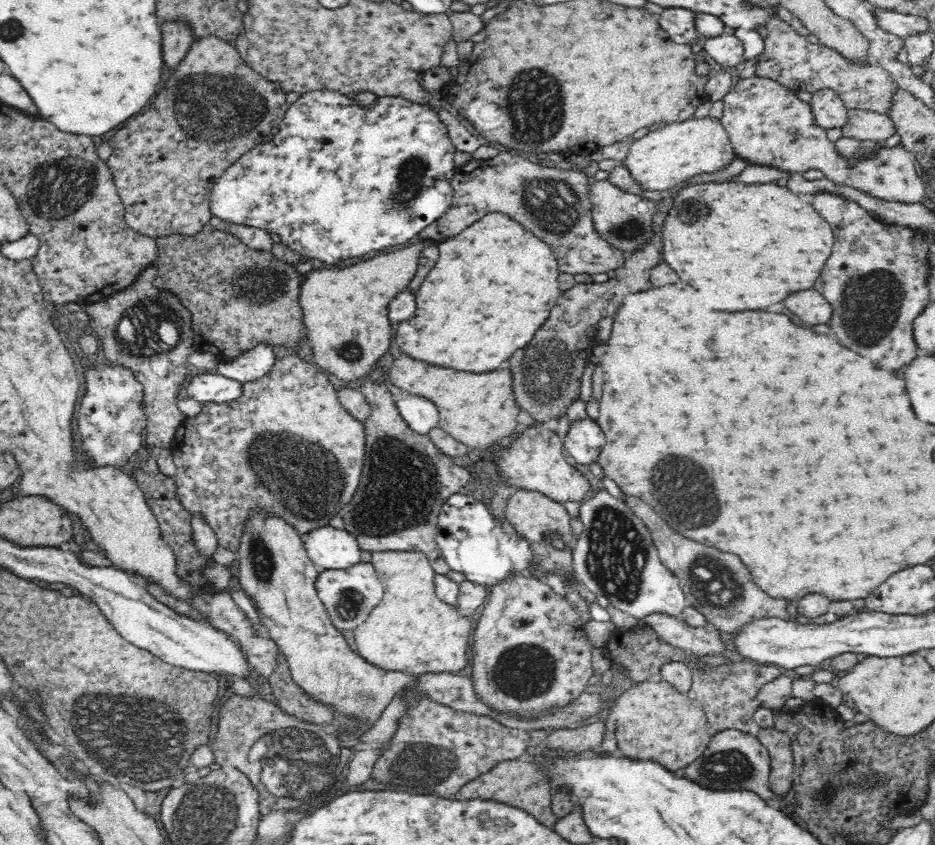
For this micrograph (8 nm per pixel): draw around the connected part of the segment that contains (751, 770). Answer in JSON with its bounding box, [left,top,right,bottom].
[682,730,790,811]

